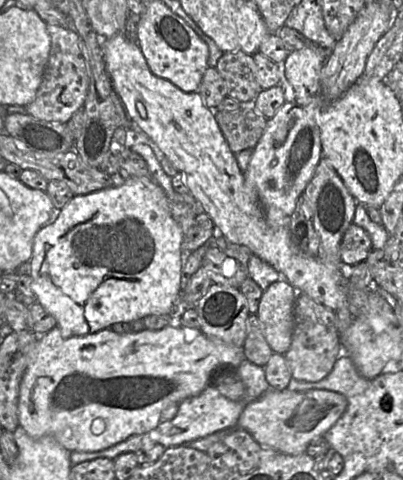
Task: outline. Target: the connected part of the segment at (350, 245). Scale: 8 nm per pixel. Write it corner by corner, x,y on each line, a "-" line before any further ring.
352,223
340,243
340,259
351,267
365,261
372,250
372,241
365,229

